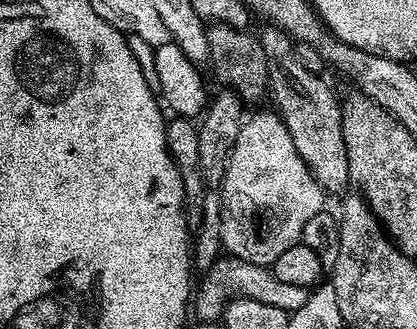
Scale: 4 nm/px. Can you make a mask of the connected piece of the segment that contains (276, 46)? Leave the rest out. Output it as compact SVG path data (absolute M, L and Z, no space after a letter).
M267 25L264 28L259 35L259 43L265 49L269 65L269 95L272 100L275 98L274 110L289 129L293 145L297 145L297 151L301 153L307 168L311 170L324 192L346 192L351 178L340 96L337 97L331 92L331 87L322 79L322 74L301 65L296 44L280 27Z

